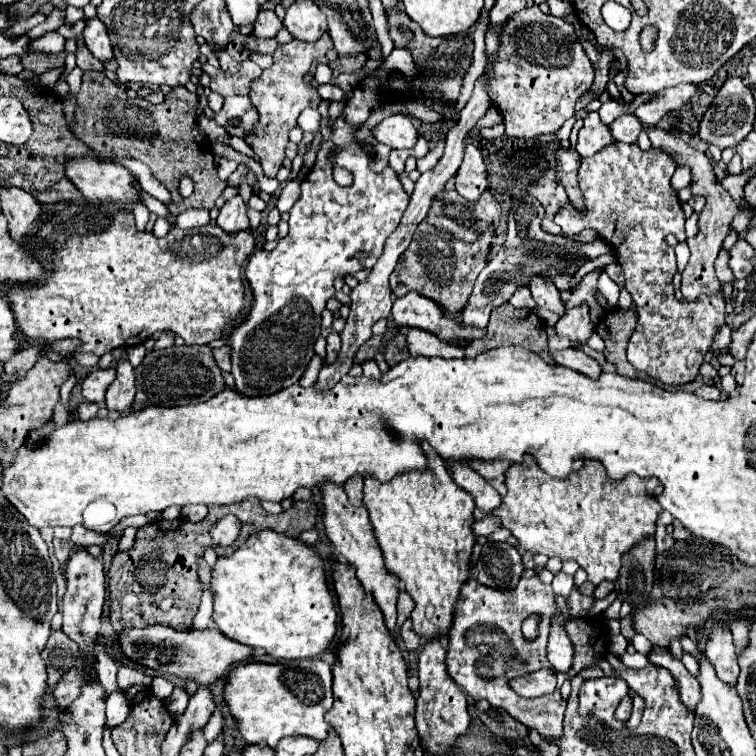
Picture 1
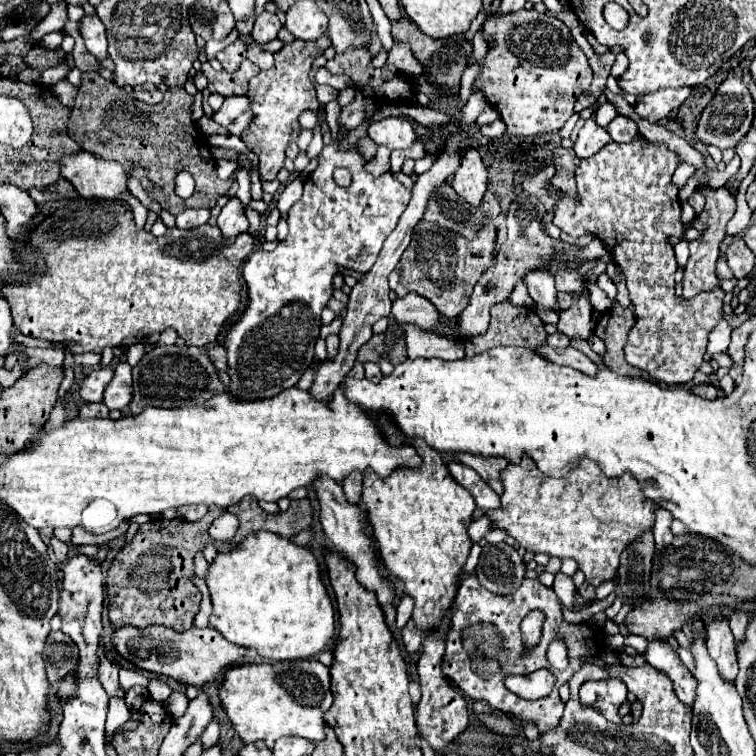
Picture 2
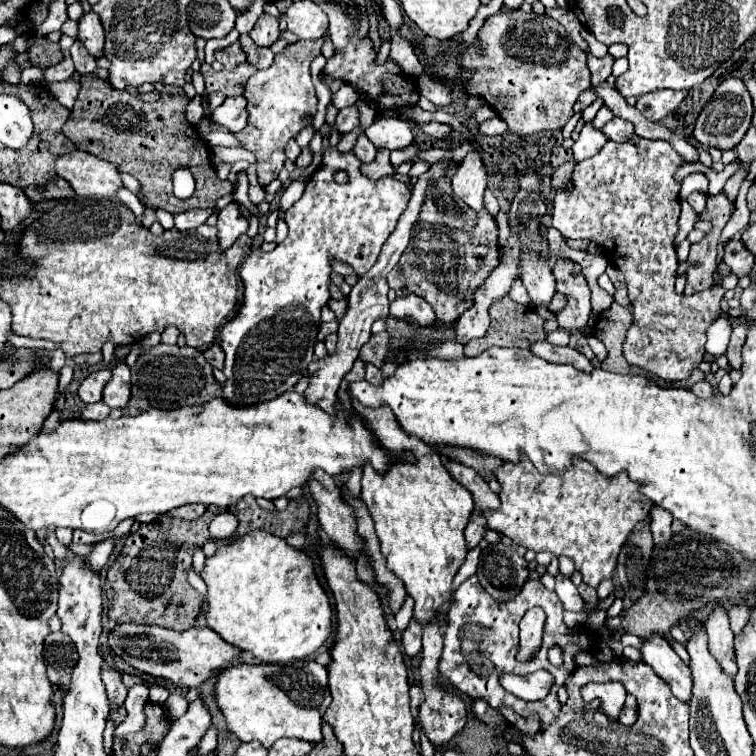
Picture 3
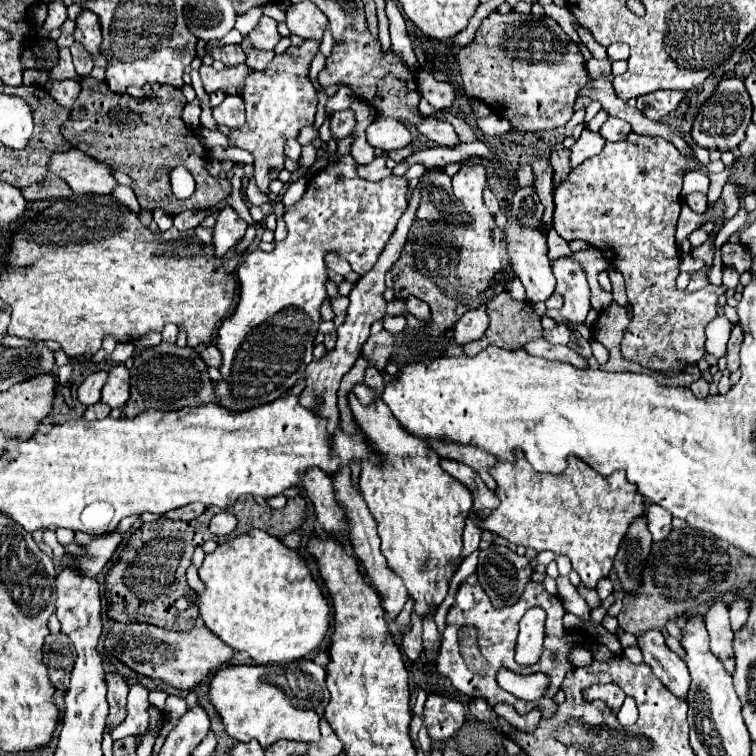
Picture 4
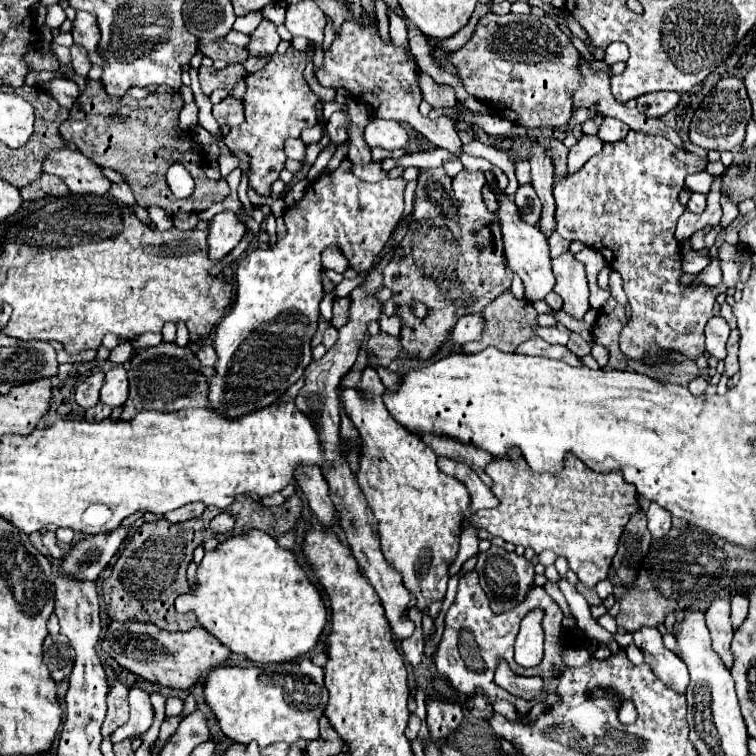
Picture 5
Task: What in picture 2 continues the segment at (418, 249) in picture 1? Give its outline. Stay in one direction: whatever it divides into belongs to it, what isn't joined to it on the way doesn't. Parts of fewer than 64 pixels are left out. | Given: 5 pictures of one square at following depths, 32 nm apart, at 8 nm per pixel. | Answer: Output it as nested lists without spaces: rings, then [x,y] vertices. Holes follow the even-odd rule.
[[[486,216],[482,218],[480,230],[476,232],[474,240],[468,240],[462,234],[450,230],[444,230],[444,234],[440,234],[440,228],[432,228],[428,232],[428,224],[422,222],[414,228],[414,240],[404,250],[400,264],[388,276],[390,288],[396,292],[396,296],[416,292],[418,296],[430,300],[444,320],[454,320],[470,304],[470,294],[478,284],[480,276],[494,264],[496,254],[494,242],[496,242],[496,226]]]

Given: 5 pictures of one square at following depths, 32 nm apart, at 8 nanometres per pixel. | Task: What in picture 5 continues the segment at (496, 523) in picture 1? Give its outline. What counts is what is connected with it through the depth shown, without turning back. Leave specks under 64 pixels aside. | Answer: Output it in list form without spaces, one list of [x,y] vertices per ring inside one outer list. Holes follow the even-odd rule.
[[[466,522],[466,530],[460,536],[460,550],[458,556],[454,560],[454,564],[450,564],[450,576],[456,576],[462,568],[462,564],[470,558],[474,558],[478,554],[478,538],[476,538],[476,528],[472,524]]]

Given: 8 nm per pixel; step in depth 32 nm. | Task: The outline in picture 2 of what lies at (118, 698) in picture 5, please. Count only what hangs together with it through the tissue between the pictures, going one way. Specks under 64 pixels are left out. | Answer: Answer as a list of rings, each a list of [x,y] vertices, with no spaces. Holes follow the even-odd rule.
[[[100,648],[100,658],[102,658],[102,664],[100,664],[100,682],[104,684],[104,690],[106,694],[112,698],[124,698],[126,696],[126,690],[120,686],[118,682],[118,666],[114,666],[106,656],[104,656],[104,650]]]

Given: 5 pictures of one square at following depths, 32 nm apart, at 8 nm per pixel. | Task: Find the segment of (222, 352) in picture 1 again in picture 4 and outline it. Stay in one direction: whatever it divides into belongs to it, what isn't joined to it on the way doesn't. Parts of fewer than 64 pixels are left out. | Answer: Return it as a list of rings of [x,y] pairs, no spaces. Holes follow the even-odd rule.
[[[208,344],[200,350],[200,358],[204,358],[204,364],[206,366],[214,366],[218,368],[220,366],[220,354],[218,354],[218,348],[214,344]]]

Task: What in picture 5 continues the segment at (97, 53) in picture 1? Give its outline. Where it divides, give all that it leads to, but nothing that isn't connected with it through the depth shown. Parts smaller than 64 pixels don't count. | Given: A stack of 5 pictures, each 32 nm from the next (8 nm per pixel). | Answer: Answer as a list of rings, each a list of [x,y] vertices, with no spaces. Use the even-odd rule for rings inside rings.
[[[76,12],[76,18],[72,22],[72,36],[74,36],[74,42],[82,44],[88,52],[96,52],[100,42],[96,16],[90,12]]]

